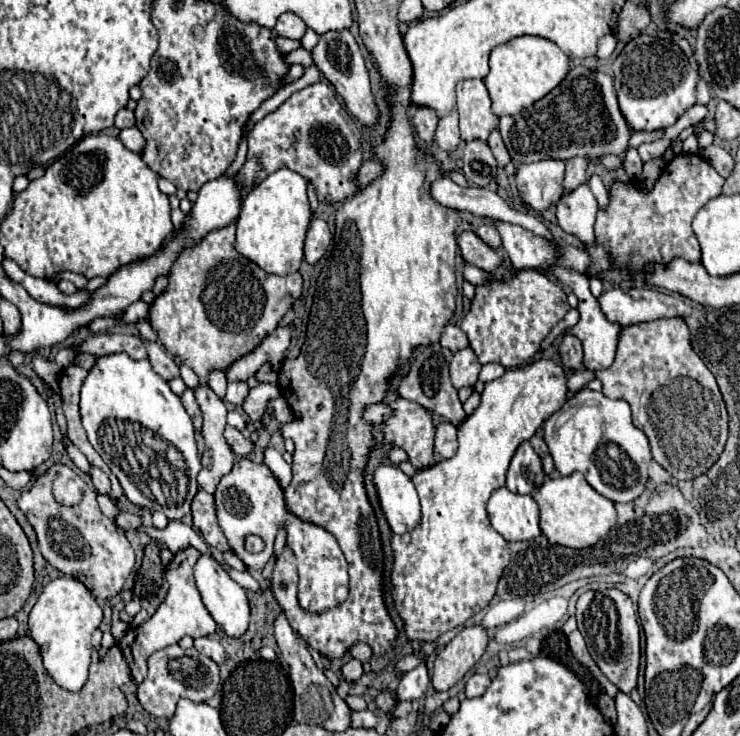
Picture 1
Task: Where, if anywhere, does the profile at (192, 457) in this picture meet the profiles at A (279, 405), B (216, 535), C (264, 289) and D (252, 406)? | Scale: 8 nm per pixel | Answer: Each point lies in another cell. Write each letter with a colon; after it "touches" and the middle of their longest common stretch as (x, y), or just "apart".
A: apart
B: touches (193, 499)
C: touches (187, 413)
D: apart

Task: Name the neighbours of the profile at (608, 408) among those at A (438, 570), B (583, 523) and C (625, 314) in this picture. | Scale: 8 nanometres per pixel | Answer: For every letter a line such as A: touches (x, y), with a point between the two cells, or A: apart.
A: touches (553, 413)
B: touches (590, 485)
C: apart

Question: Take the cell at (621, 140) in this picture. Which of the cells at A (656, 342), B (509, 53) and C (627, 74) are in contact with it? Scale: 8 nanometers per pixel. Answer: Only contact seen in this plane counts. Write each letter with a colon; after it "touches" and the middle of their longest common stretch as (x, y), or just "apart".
A: apart
B: touches (539, 99)
C: touches (618, 105)

